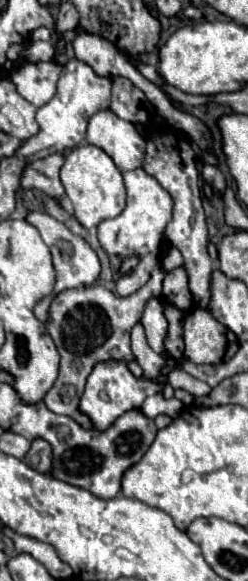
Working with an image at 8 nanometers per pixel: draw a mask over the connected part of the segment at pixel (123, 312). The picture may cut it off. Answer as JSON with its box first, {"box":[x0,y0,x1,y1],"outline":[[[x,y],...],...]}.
{"box":[45,247,183,429],"outline":[[[171,247],[169,253],[161,259],[161,265],[157,265],[151,271],[149,281],[129,297],[117,297],[101,285],[67,289],[67,291],[61,291],[59,295],[55,295],[55,299],[49,307],[49,319],[47,319],[45,327],[61,355],[61,367],[59,367],[57,381],[45,395],[45,407],[49,407],[53,413],[75,419],[85,429],[91,429],[91,421],[77,409],[87,377],[91,375],[91,371],[97,363],[135,361],[135,355],[131,353],[131,345],[129,345],[129,331],[133,329],[135,323],[139,323],[147,299],[161,295],[163,277],[179,265],[183,265],[183,255],[179,253],[179,249]]]}

